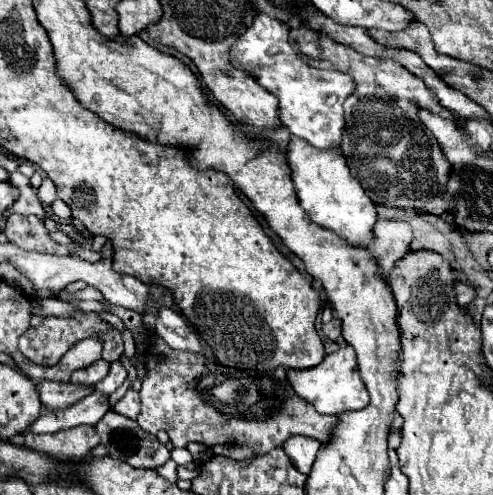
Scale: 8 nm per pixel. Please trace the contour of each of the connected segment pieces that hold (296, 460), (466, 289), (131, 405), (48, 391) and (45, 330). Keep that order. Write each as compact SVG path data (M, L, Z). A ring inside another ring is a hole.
M294 436L292 440L288 440L284 444L284 450L288 452L288 458L304 474L310 474L312 464L314 464L316 454L318 454L320 448L322 448L320 442L316 442L312 438L304 438L304 436Z
M462 282L456 284L456 302L458 302L458 306L462 306L462 308L468 306L474 300L474 296L476 296L476 292L474 292L472 286L462 284Z
M130 388L130 390L112 406L112 410L134 420L134 418L138 416L138 412L140 412L140 396L138 396L138 392Z
M40 380L36 382L36 390L40 394L40 400L46 410L56 410L64 408L68 404L74 404L82 396L88 396L92 388L80 388L78 384L64 384L64 382L54 382L54 380Z
M78 312L78 314L74 314L74 318L46 318L40 326L30 328L28 332L24 332L20 336L20 352L26 358L30 358L34 364L52 366L70 350L72 344L76 344L84 336L92 336L92 332L100 332L104 336L104 360L106 362L118 360L122 350L124 350L122 336L116 328L112 328L108 322L100 320L94 312Z

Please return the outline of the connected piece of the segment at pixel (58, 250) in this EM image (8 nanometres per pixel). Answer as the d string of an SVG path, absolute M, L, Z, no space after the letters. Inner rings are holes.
M12 214L6 222L4 234L8 240L24 250L32 252L46 252L46 254L58 254L58 256L68 256L68 248L60 246L48 236L48 230L44 222L38 216L22 216L22 214Z

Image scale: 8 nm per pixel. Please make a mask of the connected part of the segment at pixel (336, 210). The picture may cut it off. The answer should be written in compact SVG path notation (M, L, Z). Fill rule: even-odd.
M292 136L288 144L288 164L292 170L292 182L296 186L298 202L310 216L310 220L322 228L336 232L344 242L358 248L368 248L374 240L374 224L376 224L376 206L366 196L364 188L352 178L344 156L340 150L320 152L312 148L308 142Z

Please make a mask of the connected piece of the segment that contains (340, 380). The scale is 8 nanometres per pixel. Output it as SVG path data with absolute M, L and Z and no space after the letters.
M350 346L328 354L316 368L288 370L288 380L292 380L292 386L296 388L296 392L300 396L304 396L304 400L308 400L320 414L338 416L342 412L362 410L370 402L368 390L358 376L356 358L354 358L354 352Z

